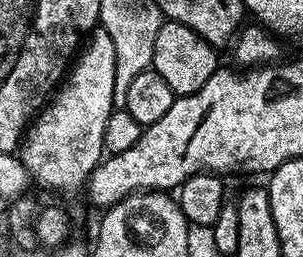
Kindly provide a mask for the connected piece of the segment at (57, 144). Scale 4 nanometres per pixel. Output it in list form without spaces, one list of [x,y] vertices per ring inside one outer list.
[[[98,27],[93,30],[87,44],[80,50],[79,60],[68,70],[63,88],[38,112],[19,146],[20,159],[36,184],[38,181],[49,189],[77,189],[88,182],[93,168],[101,164],[105,153],[105,128],[107,119],[114,111],[114,91],[115,43],[111,43],[111,35],[107,35],[105,29]]]

